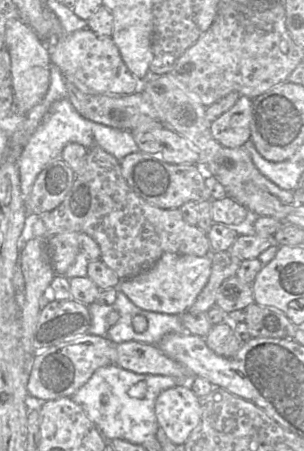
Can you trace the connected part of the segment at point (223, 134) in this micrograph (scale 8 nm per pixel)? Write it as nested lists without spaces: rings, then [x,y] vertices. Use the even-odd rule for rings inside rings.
[[[240,96],[228,111],[211,122],[212,137],[224,147],[243,147],[250,139],[252,100]]]

